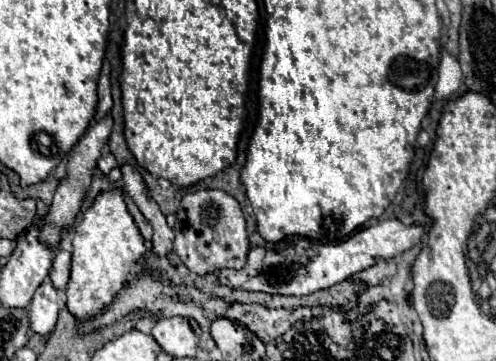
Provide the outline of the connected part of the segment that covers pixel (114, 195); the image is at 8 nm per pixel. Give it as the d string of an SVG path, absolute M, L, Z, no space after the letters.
M104 192L96 196L92 208L84 212L84 220L74 228L72 238L72 268L66 286L66 306L72 316L84 320L106 310L116 294L128 282L132 266L146 252L144 240L134 226L134 220L122 200L122 192Z

